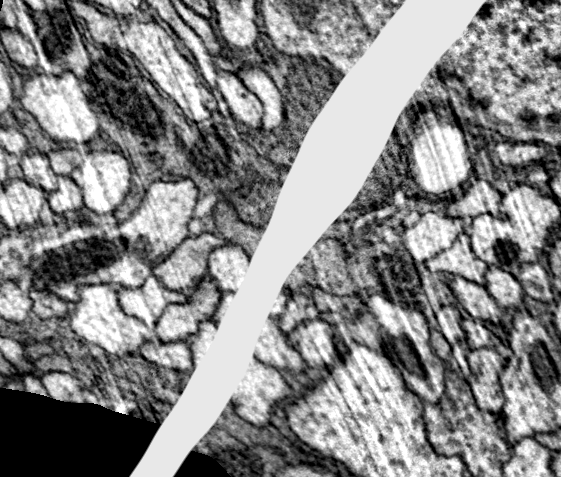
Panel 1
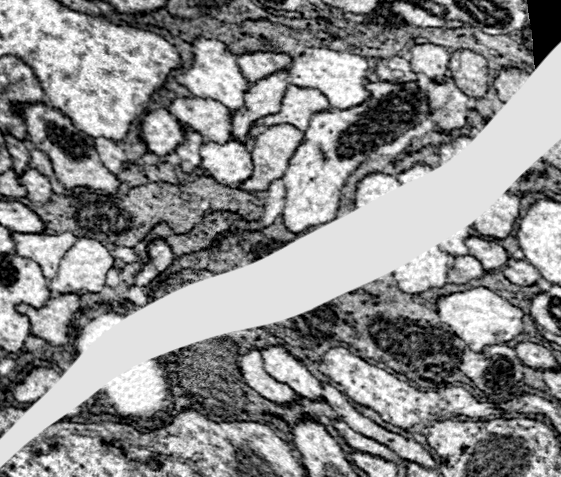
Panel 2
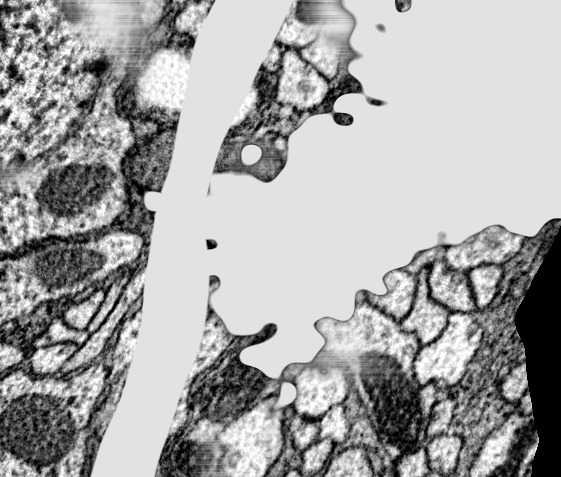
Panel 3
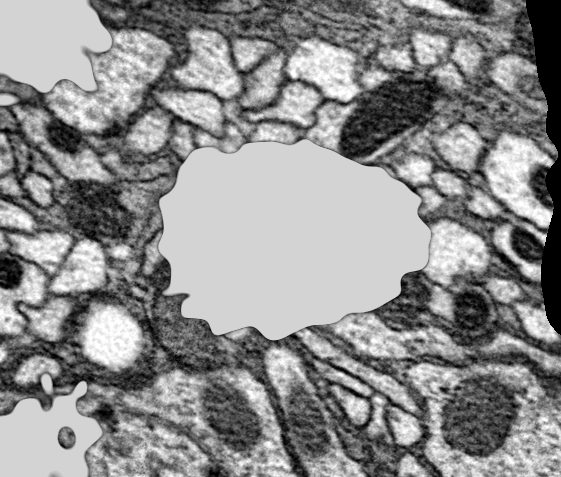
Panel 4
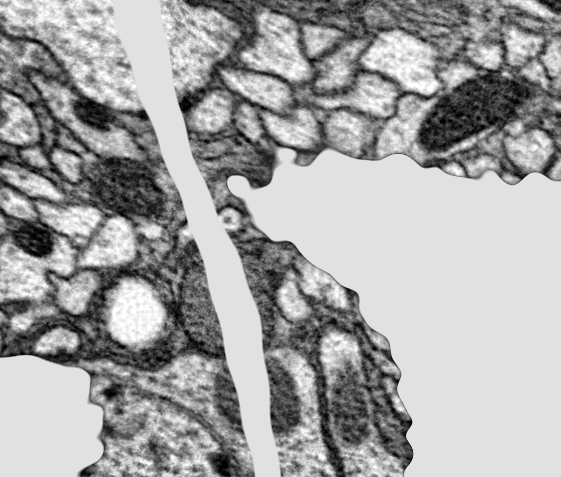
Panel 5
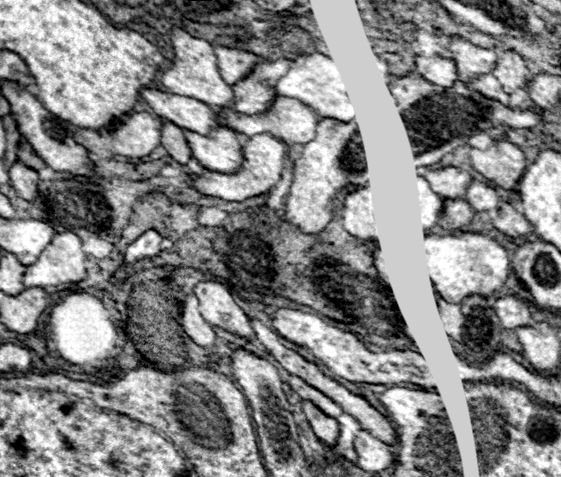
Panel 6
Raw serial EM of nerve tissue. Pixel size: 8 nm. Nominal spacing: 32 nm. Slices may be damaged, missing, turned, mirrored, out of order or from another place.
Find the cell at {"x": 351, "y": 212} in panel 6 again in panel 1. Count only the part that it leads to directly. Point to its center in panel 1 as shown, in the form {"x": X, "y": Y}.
{"x": 105, "y": 179}

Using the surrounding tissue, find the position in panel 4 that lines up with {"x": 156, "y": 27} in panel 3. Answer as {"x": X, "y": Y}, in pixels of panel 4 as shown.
{"x": 63, "y": 360}

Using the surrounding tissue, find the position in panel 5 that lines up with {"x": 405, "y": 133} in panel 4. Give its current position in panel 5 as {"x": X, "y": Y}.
{"x": 482, "y": 134}

